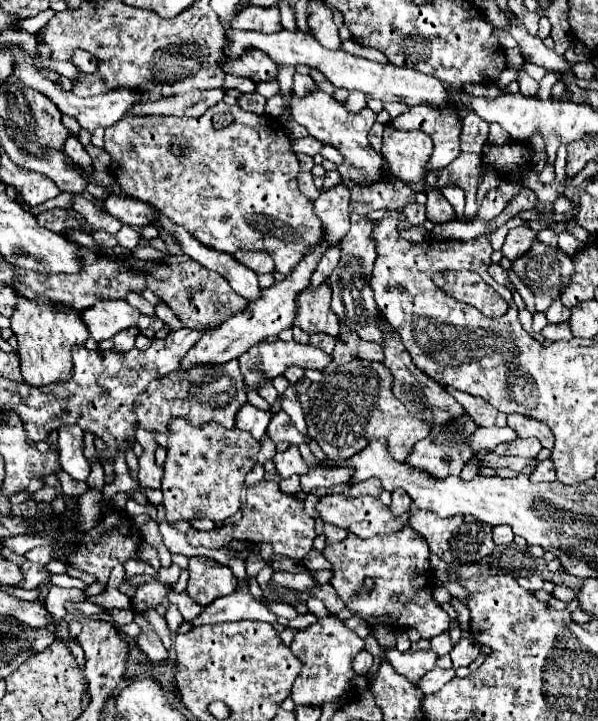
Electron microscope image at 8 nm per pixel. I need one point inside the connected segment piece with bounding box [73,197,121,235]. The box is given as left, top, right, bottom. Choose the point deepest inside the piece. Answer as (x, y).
(98, 219)

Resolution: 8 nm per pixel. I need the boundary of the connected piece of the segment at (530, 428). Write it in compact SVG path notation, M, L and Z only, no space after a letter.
M509 413L507 415L507 425L519 435L519 437L537 437L543 447L551 449L553 447L553 433L547 425L541 421L535 421L531 417L519 415L519 413Z

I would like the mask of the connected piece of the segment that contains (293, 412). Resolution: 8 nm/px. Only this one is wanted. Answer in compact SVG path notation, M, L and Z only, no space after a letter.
M289 385L287 391L281 395L281 409L285 413L289 413L289 417L293 419L295 427L307 437L307 423L305 423L305 415L303 415L303 409L301 409L301 403L297 399L297 389L295 385Z

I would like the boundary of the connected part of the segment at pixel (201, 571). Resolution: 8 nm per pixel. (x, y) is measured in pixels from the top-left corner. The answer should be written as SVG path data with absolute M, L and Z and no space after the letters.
M209 557L189 559L189 585L187 593L201 605L209 605L217 597L225 597L235 591L237 579L227 565L221 565Z

